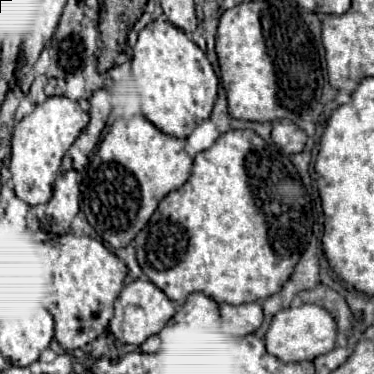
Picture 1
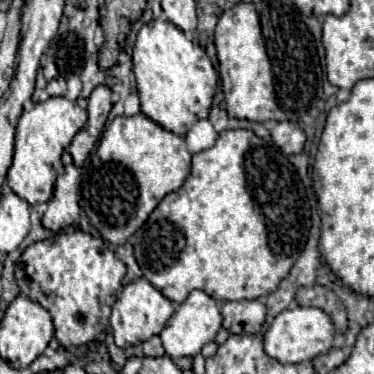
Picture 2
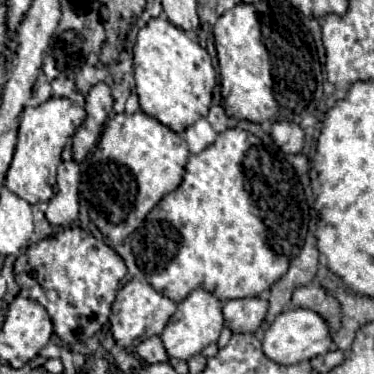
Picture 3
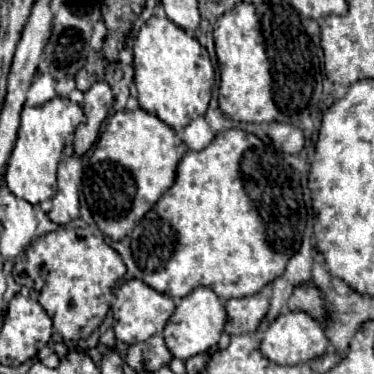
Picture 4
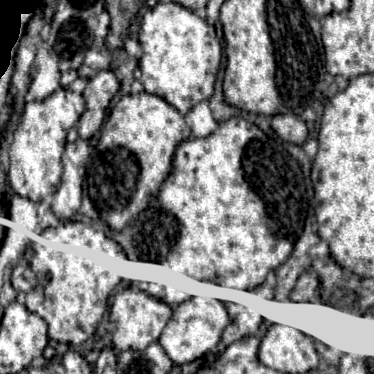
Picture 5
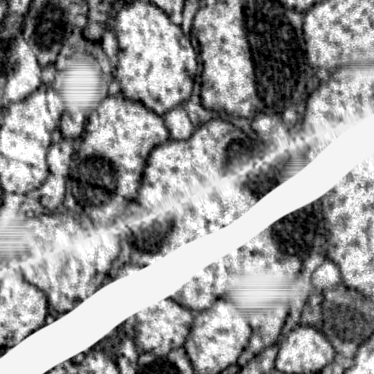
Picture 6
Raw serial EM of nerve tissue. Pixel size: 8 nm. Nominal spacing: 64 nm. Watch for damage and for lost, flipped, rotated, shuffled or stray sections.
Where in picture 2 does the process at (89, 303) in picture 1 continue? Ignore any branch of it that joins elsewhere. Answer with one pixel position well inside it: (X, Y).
(76, 278)

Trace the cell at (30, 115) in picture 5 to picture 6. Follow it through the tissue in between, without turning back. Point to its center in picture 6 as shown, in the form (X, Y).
(26, 136)

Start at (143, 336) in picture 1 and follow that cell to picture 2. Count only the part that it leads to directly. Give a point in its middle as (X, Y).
(141, 311)

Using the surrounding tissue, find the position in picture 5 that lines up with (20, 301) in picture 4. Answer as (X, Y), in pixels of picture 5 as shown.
(17, 309)

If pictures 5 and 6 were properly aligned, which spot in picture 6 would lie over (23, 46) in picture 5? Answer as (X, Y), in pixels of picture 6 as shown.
(2, 35)

